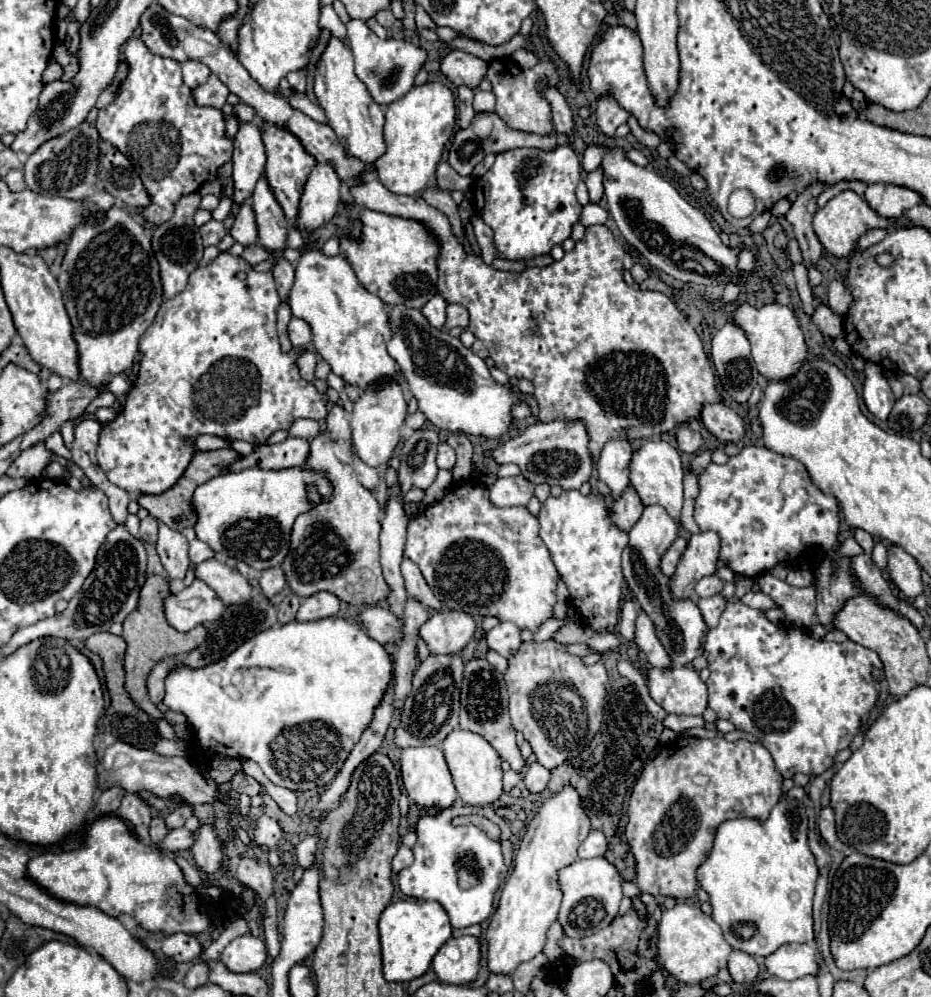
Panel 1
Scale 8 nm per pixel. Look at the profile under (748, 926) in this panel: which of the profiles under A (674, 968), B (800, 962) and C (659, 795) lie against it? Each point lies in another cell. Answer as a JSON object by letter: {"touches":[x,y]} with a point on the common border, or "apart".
{"A":{"touches":[721,931]},"B":{"touches":[788,943]},"C":{"touches":[724,821]}}

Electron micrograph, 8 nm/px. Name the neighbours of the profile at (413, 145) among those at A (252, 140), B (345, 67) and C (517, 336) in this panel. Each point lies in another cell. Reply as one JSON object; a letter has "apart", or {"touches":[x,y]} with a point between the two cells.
{"A":"apart","B":{"touches":[383,139]},"C":{"touches":[389,189]}}

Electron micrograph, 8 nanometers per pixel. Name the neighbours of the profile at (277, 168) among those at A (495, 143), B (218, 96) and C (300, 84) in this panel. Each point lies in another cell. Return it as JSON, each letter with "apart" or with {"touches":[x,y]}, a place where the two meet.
{"A":"apart","B":"apart","C":"apart"}

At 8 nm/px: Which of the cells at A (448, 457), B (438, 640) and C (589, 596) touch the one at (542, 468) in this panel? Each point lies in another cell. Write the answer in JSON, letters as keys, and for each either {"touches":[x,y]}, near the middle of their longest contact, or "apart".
{"A":"apart","B":"apart","C":{"touches":[570,489]}}

